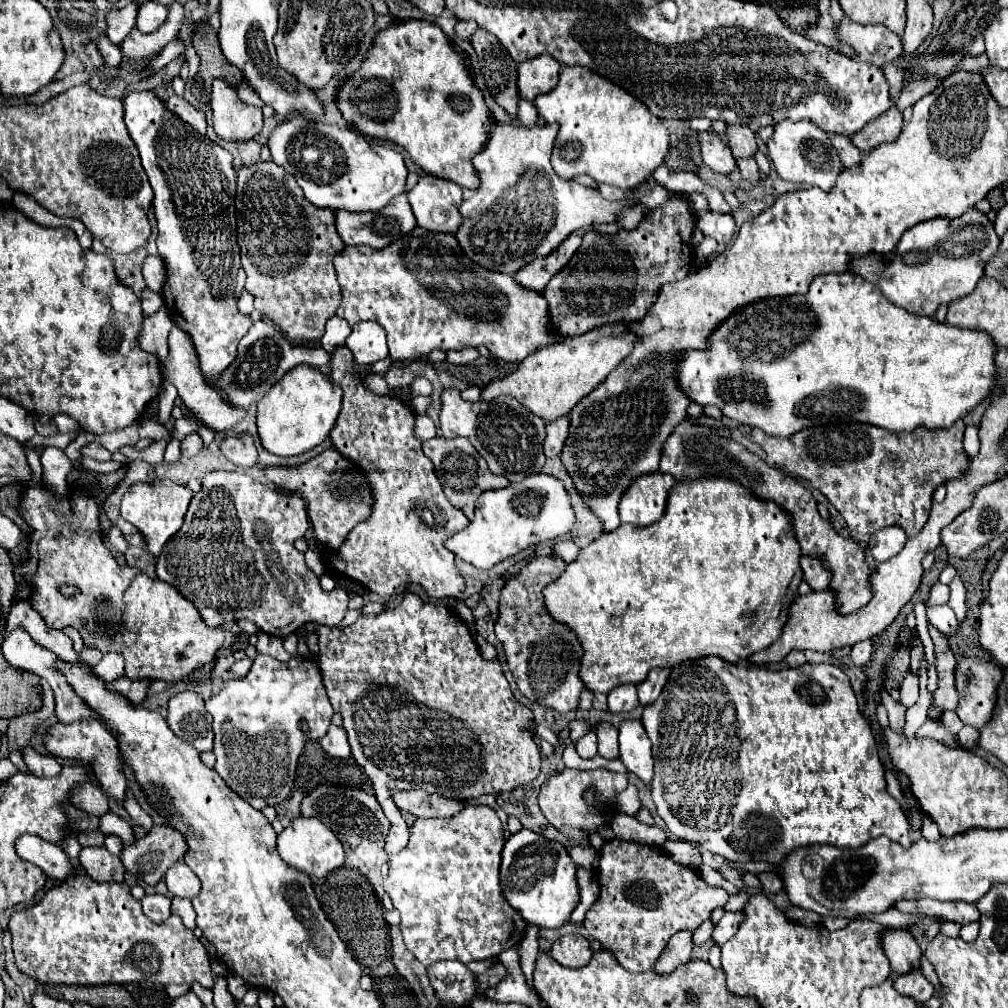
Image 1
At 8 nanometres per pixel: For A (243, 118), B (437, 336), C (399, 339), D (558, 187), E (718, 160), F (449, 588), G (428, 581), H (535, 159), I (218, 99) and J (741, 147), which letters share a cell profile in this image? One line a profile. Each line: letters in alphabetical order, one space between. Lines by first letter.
A I
B C
D H
E
F G
J

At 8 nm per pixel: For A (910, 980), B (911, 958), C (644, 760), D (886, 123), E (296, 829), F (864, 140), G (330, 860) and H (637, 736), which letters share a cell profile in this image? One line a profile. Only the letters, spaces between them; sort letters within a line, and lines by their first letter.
A
B
C H
D F
E G

